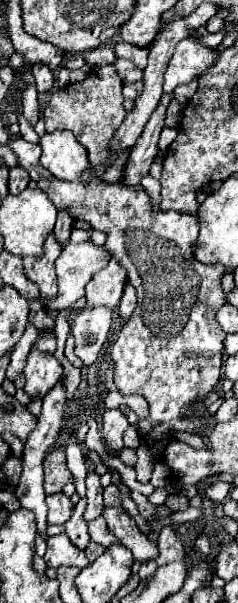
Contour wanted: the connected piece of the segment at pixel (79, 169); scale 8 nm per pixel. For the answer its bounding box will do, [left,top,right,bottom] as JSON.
[40,132,90,182]

